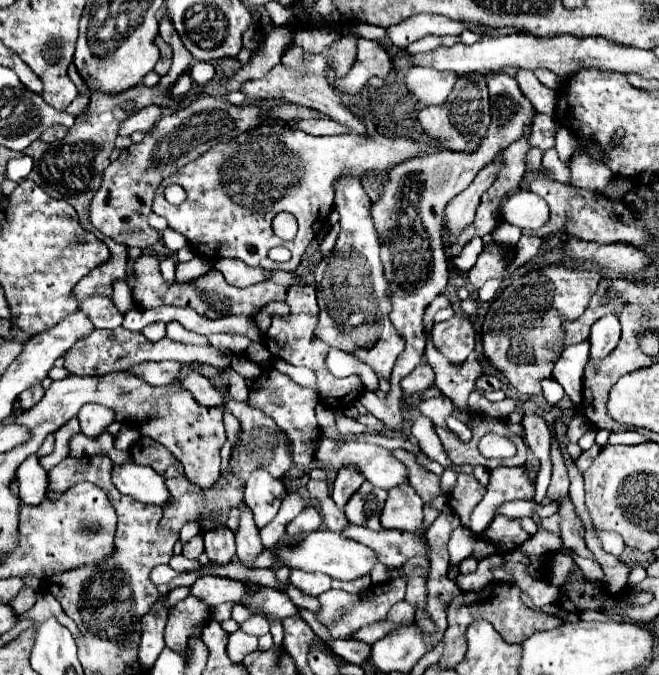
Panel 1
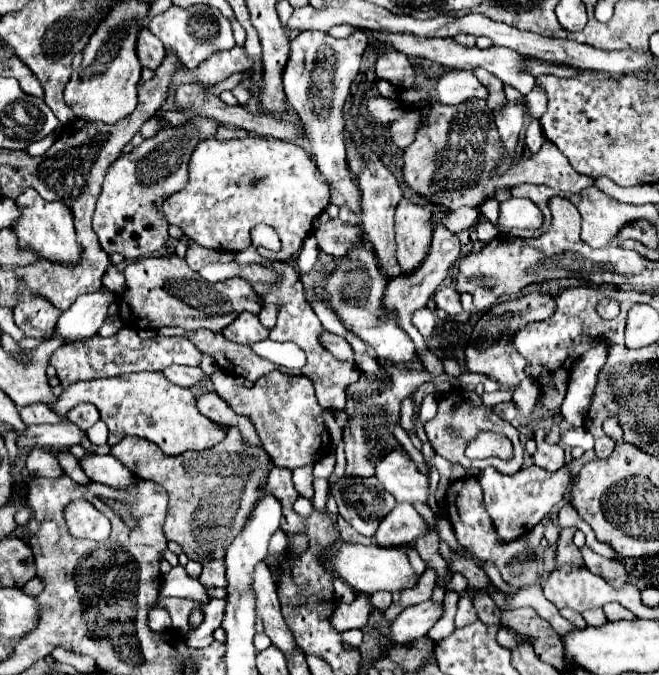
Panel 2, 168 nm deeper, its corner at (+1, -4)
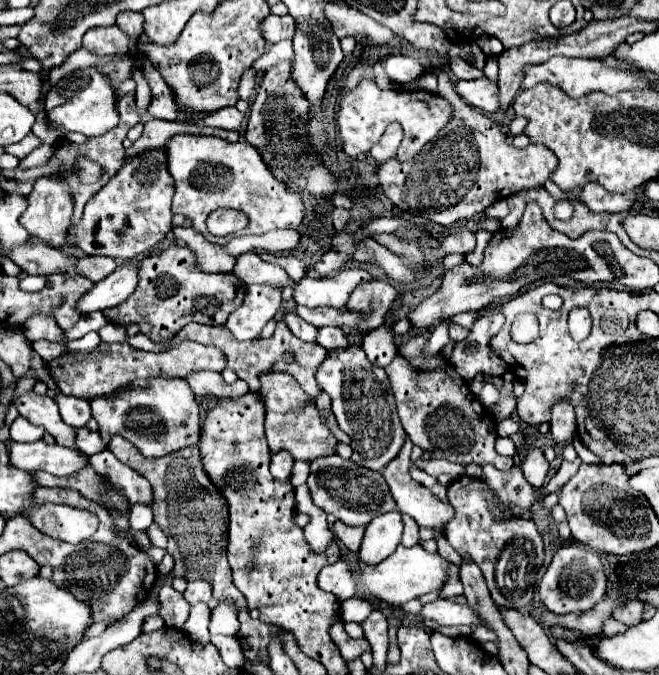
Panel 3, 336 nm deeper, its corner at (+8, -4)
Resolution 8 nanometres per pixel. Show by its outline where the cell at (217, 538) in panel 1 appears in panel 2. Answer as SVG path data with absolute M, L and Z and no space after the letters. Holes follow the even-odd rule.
M209 560L203 564L203 572L199 582L211 590L211 588L225 588L225 562L223 560Z

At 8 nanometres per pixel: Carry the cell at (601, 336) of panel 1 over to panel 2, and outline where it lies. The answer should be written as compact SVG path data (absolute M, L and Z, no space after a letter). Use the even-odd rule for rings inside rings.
M597 340L571 368L567 396L561 404L561 416L573 428L581 428L585 422L591 396L593 396L593 388L597 382L597 374L607 360L607 350L603 346L605 342Z

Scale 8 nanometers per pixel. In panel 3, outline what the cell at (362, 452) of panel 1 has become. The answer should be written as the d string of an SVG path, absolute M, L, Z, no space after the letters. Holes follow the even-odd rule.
M406 438L400 454L382 470L382 476L396 500L396 506L402 514L412 516L418 526L434 528L446 524L454 516L454 508L450 504L442 504L428 488L412 480L408 474L412 440Z

